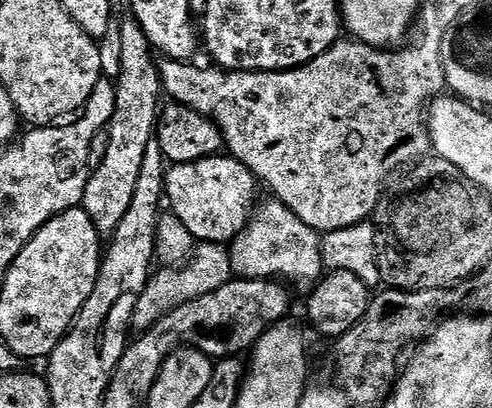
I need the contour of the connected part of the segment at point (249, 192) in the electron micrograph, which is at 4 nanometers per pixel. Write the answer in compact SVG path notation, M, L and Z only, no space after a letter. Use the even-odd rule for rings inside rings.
M229 154L209 156L196 162L170 164L166 169L166 195L169 211L184 226L195 241L226 244L239 236L256 211L254 195L259 181L242 163Z

